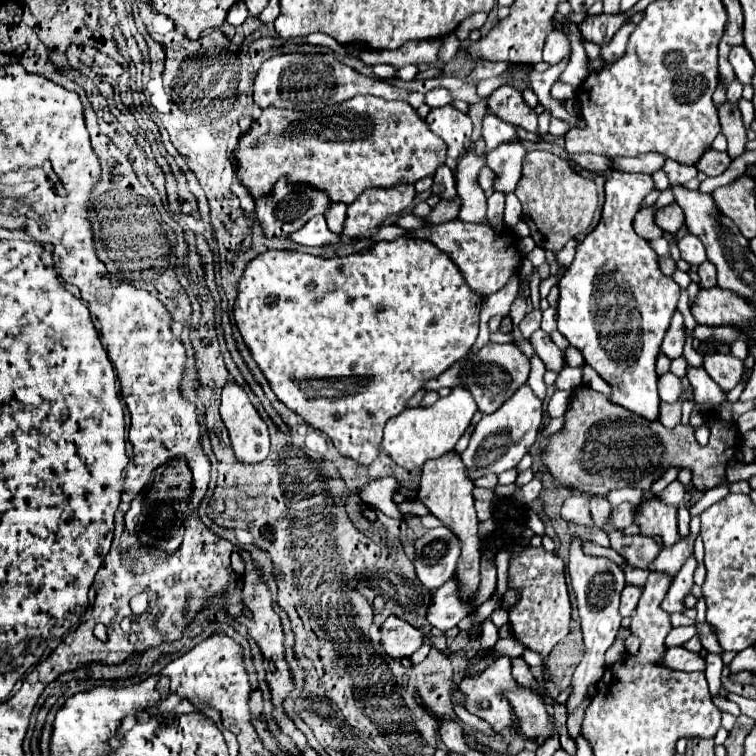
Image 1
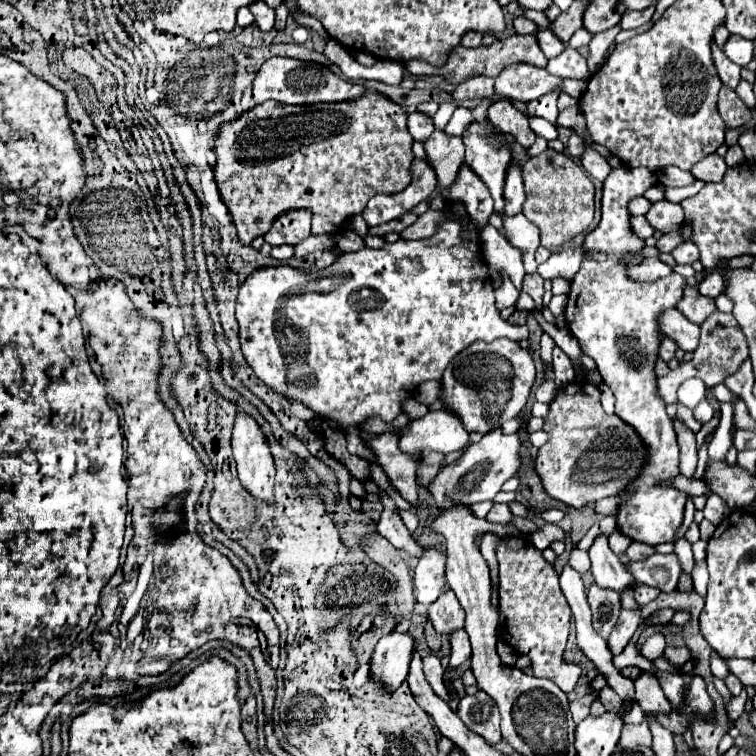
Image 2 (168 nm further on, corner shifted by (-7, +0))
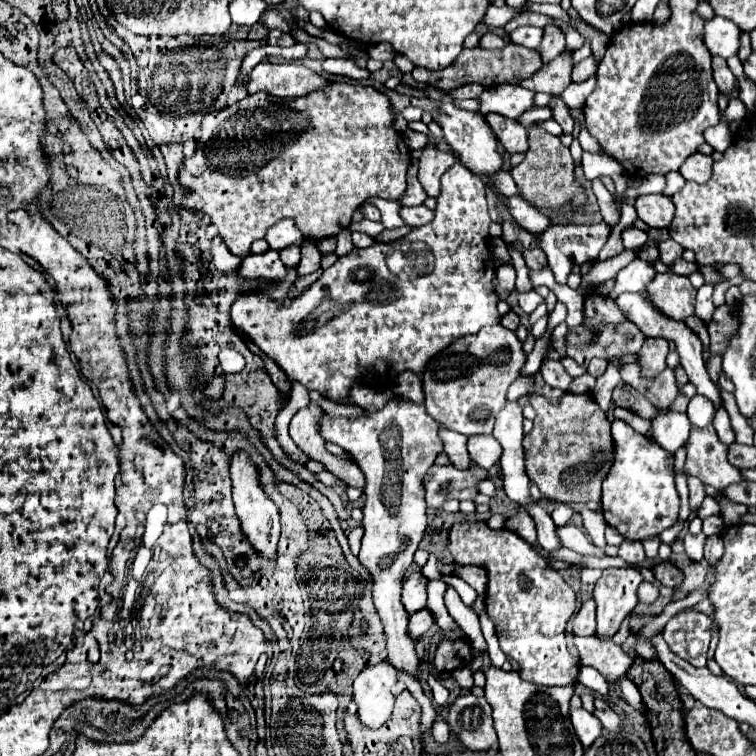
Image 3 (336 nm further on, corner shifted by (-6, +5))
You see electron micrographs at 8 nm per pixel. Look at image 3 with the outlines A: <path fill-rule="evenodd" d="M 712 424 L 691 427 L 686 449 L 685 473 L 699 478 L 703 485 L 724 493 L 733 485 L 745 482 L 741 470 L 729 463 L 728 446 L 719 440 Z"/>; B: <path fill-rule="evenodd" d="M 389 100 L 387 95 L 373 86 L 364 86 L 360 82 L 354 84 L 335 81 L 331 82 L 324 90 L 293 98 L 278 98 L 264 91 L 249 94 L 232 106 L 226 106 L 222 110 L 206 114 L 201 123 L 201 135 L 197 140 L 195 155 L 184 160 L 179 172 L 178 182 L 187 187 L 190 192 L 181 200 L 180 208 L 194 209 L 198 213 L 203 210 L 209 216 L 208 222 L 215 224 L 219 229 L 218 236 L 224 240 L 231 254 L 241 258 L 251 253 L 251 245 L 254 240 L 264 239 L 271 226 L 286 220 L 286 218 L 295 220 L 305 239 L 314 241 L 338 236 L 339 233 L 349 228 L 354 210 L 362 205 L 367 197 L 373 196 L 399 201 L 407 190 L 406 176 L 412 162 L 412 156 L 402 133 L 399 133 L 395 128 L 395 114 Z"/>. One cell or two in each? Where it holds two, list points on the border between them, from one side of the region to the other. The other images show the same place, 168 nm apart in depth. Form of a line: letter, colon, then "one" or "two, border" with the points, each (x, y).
A: one
B: one

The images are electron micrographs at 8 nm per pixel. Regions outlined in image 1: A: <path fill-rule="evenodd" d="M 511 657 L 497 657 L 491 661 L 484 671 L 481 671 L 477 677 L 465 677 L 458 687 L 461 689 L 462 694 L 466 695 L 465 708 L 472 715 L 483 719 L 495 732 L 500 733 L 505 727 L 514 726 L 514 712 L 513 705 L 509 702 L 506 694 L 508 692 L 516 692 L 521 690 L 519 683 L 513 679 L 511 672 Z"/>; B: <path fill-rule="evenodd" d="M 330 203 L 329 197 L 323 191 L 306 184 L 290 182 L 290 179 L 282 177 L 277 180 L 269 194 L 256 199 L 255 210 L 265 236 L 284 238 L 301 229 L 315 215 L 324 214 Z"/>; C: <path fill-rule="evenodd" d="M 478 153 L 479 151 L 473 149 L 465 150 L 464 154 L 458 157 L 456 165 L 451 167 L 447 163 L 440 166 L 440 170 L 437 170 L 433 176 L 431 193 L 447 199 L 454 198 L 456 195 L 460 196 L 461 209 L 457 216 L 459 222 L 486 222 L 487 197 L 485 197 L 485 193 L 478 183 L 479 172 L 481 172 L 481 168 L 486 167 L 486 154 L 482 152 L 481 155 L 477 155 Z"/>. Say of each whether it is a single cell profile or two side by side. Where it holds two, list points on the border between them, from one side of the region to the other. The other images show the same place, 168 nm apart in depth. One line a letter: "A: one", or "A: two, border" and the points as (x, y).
A: one
B: one
C: two, border (453, 167), (453, 181), (457, 194)

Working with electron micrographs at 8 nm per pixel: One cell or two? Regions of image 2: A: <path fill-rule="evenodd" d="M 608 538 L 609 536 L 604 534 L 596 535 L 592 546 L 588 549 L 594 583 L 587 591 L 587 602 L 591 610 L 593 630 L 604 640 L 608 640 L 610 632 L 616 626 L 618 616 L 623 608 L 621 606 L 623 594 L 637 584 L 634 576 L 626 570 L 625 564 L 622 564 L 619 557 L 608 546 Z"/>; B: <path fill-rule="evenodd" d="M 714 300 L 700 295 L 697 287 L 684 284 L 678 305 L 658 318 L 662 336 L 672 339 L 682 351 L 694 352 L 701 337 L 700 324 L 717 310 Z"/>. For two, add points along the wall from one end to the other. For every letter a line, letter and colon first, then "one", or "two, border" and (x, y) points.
A: two, border (594, 582), (607, 590), (614, 590), (621, 597)
B: two, border (674, 308), (677, 308), (690, 321), (696, 322), (699, 325)

